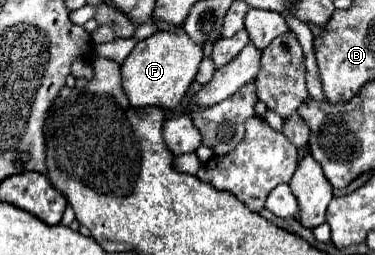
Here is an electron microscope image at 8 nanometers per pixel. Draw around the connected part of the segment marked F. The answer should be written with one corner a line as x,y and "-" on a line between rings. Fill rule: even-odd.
181,28
175,34
155,32
153,36
137,42
131,54
121,64
121,82
131,106
177,108
197,74
201,58
203,58
203,48
193,46
193,42
185,38
185,32

